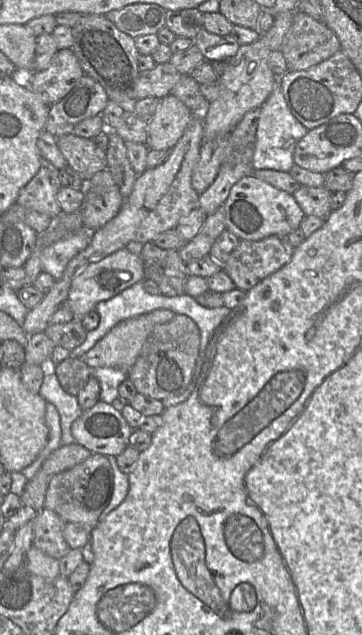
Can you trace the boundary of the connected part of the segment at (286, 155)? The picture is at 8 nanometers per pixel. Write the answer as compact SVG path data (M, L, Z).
M278 78L275 88L260 109L261 115L257 123L252 168L253 170L269 169L289 172L294 165L293 154L295 147L300 139L307 134L308 129L301 124L290 111Z

